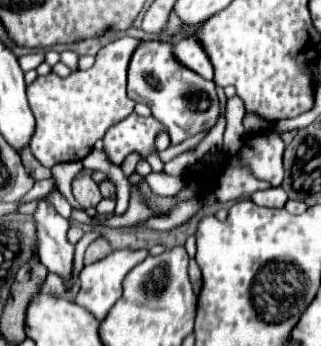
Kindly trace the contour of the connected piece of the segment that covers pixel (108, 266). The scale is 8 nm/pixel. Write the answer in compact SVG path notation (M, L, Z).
M119 248L113 250L109 256L87 264L81 274L79 274L79 282L81 282L81 290L79 296L75 298L75 302L83 308L87 308L91 314L97 316L97 320L103 320L107 316L107 312L111 310L111 306L121 298L123 292L123 278L137 266L141 264L145 258L149 256L149 250L131 250L131 248Z

